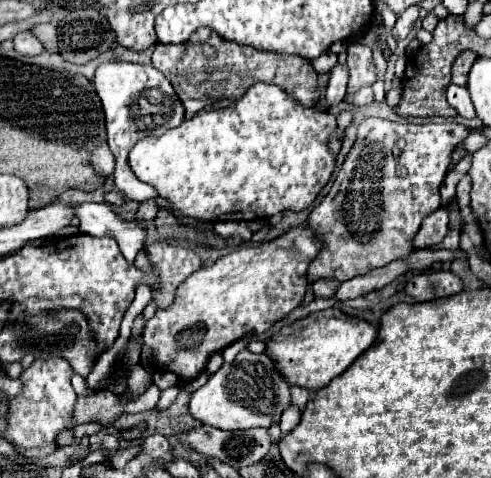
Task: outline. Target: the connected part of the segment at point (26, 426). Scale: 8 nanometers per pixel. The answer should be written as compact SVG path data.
M65 358L35 360L29 368L25 368L19 376L19 380L23 382L21 394L9 398L9 408L5 414L7 426L3 430L5 440L19 448L37 448L55 444L61 430L73 430L77 394L71 386L71 376L73 368Z

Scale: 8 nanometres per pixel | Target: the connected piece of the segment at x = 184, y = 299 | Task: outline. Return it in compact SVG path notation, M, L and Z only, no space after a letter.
M297 226L273 242L235 250L213 266L195 270L179 284L175 300L161 312L157 310L143 328L143 344L151 348L155 368L191 382L205 370L215 352L225 350L251 332L257 332L257 336L267 332L303 300L307 292L305 272L319 248L309 228Z

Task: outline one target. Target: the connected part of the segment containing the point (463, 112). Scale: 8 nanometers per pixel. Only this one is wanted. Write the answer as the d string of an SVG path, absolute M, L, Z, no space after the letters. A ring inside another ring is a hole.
M451 84L447 88L447 102L457 110L459 116L463 118L475 118L475 110L473 110L473 102L469 98L469 92L465 86L455 86Z

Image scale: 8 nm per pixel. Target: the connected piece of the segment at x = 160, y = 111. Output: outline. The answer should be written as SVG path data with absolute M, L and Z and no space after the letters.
M103 62L99 64L93 78L97 96L101 98L105 120L107 120L107 138L109 148L117 160L117 168L113 172L113 182L119 192L135 202L149 202L159 198L157 190L151 184L145 184L133 176L127 166L129 150L147 136L161 136L163 132L179 126L183 122L183 104L177 98L171 82L153 66L133 64L133 62Z

